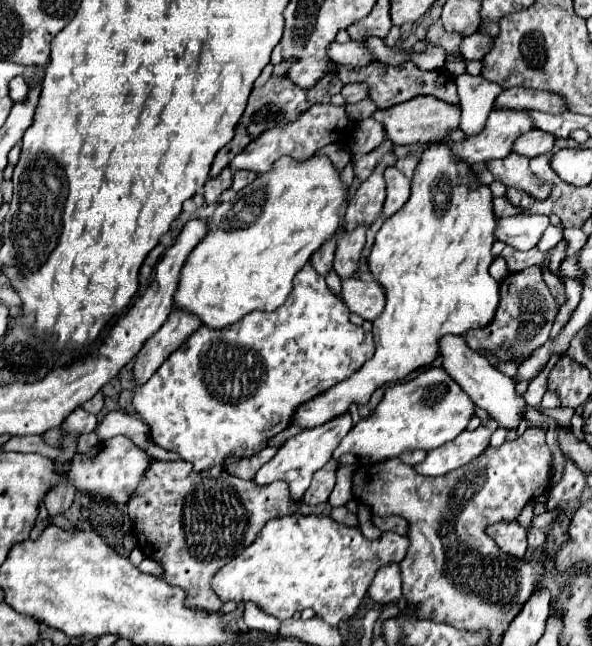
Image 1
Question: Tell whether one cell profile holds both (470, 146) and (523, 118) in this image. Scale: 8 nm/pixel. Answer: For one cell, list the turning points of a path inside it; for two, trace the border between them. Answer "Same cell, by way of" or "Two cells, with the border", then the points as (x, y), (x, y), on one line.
Same cell, by way of (477, 140), (490, 140)

